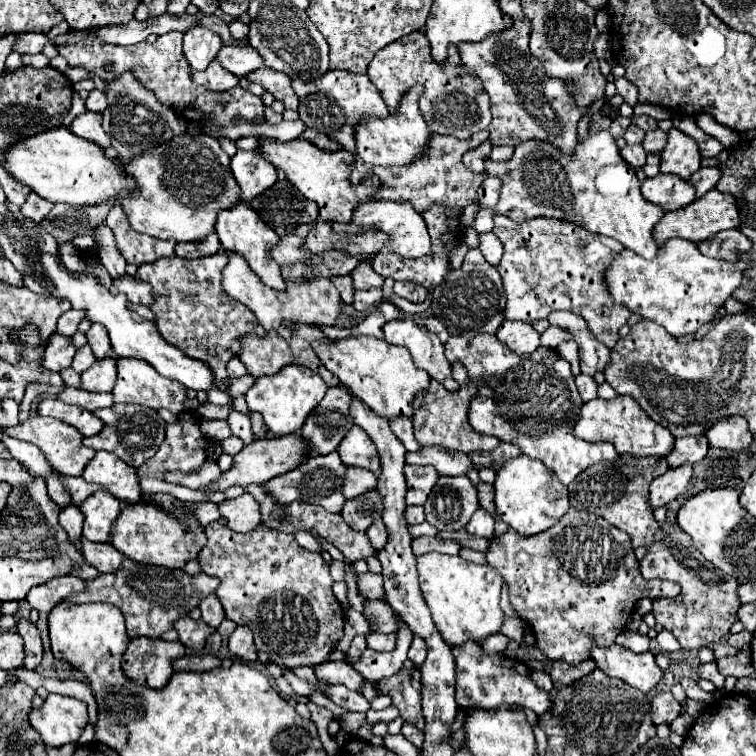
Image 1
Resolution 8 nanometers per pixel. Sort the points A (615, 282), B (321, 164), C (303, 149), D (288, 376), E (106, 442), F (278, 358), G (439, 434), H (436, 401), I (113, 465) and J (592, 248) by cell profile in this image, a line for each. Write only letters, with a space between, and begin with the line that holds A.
A
B C
D
E
F
G H
I
J

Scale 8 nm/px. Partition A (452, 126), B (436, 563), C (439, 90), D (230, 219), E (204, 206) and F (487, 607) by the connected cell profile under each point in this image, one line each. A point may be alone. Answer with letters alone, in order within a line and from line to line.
A C
B F
D
E

